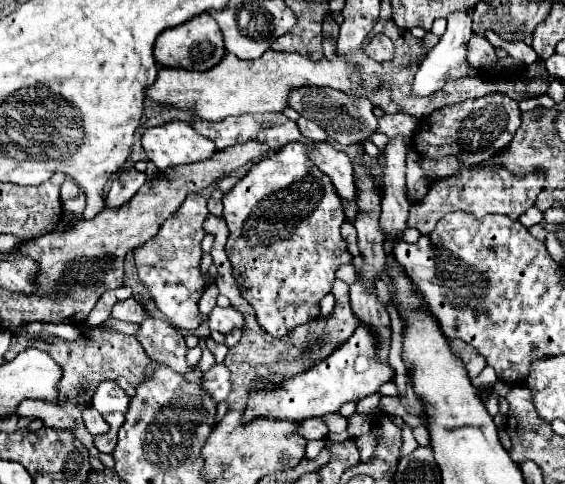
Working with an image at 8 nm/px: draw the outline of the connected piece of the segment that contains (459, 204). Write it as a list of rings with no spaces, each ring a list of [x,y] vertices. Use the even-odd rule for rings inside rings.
[[[500,165],[472,167],[470,171],[462,171],[460,175],[438,181],[438,187],[434,185],[422,201],[414,203],[410,207],[408,227],[416,227],[422,235],[430,235],[430,231],[434,231],[442,215],[450,211],[458,211],[458,209],[470,211],[478,219],[482,219],[488,213],[502,213],[502,215],[508,215],[510,219],[518,219],[524,211],[528,211],[534,205],[538,193],[544,187],[544,181],[546,181],[546,173],[542,169],[530,171],[526,175],[518,175]]]

